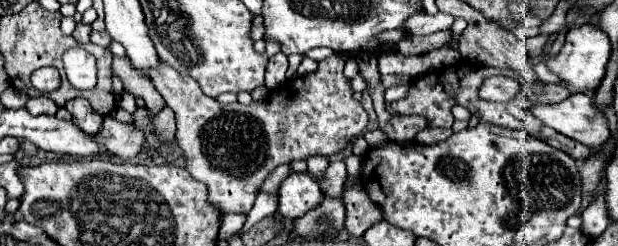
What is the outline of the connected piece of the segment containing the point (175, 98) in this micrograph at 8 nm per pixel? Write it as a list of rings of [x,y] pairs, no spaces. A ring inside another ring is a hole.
[[[333,54],[319,62],[317,72],[311,72],[309,76],[295,76],[291,80],[285,80],[277,88],[269,90],[269,96],[263,102],[251,102],[251,104],[221,104],[219,100],[203,94],[199,84],[175,72],[171,66],[161,64],[153,74],[153,84],[167,102],[169,108],[173,108],[177,118],[177,144],[183,150],[185,156],[185,168],[191,172],[191,176],[207,186],[207,200],[217,206],[221,214],[241,214],[249,212],[261,184],[273,172],[273,168],[281,164],[291,164],[293,160],[307,160],[309,156],[333,156],[341,150],[345,150],[353,138],[357,138],[367,128],[367,112],[361,102],[353,100],[353,92],[349,86],[349,80],[343,76],[343,58],[339,54]]]

